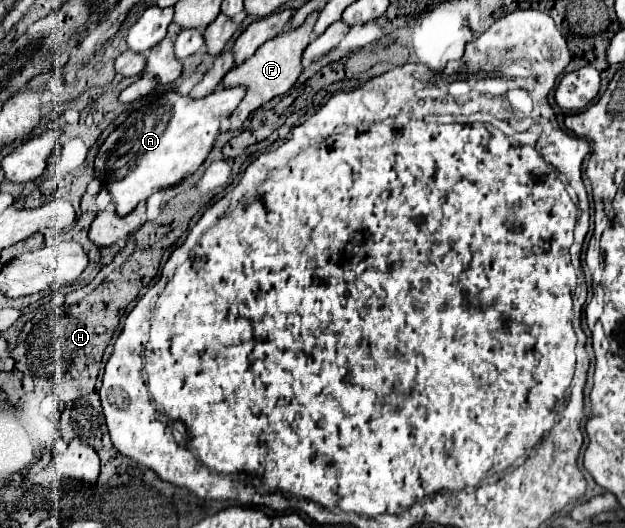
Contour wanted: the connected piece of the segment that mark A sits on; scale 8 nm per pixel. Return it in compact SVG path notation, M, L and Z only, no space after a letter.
M246 85L218 87L202 99L192 99L188 95L180 95L178 91L170 89L158 99L154 99L152 103L146 103L140 109L132 111L126 117L126 121L108 135L108 139L102 143L94 161L96 177L102 179L102 187L106 187L112 193L112 199L116 203L116 213L120 217L128 215L138 205L138 201L148 199L152 193L160 189L174 187L184 177L192 175L204 163L204 159L208 157L214 145L214 139L220 133L220 119L228 117L238 107L244 93L246 93Z

